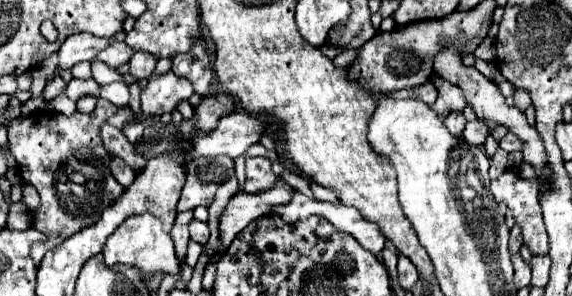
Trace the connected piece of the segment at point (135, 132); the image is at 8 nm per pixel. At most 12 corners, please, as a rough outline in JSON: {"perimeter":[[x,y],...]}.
{"perimeter":[[126,124],[122,128],[130,142],[142,142],[144,124]]}

